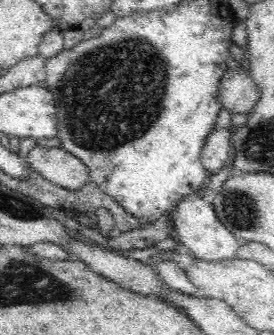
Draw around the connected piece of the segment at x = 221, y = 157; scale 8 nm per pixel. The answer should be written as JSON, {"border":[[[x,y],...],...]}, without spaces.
{"border":[[[217,124],[205,139],[200,159],[210,175],[218,173],[230,162],[233,152],[231,142],[233,133],[233,129],[226,129]]]}

